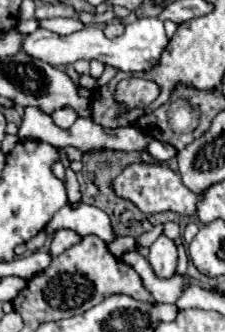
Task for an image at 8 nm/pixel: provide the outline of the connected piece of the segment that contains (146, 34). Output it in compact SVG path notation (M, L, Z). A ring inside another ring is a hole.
M143 17L137 19L133 23L129 23L125 27L125 33L115 37L115 39L107 39L101 31L101 27L89 25L83 31L71 33L71 35L57 35L51 33L47 29L37 29L35 33L27 35L25 43L23 43L23 51L27 51L31 57L41 59L45 63L51 65L67 65L67 63L75 63L79 59L97 59L105 65L113 65L119 71L129 71L129 73L139 73L139 71L149 71L157 65L157 61L161 59L161 53L167 49L169 45L169 37L165 35L163 29L163 21L157 17Z

